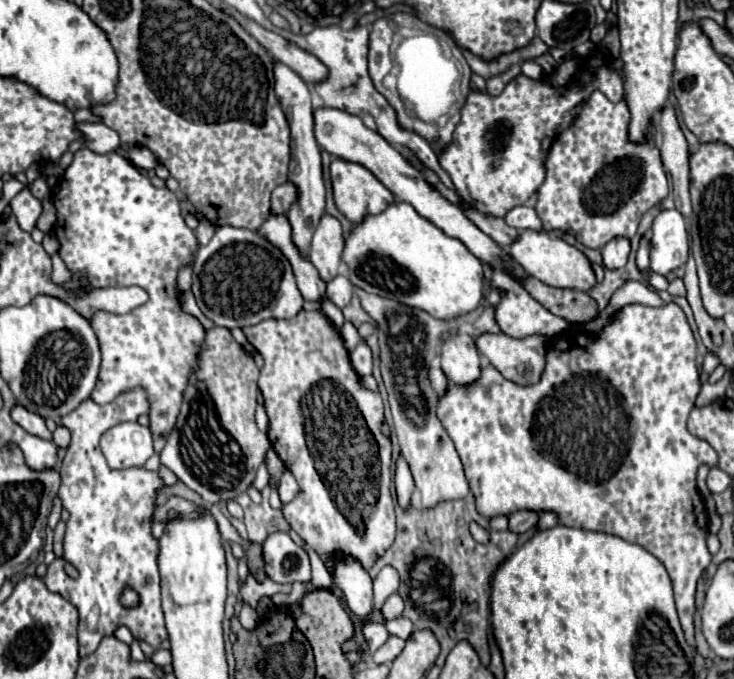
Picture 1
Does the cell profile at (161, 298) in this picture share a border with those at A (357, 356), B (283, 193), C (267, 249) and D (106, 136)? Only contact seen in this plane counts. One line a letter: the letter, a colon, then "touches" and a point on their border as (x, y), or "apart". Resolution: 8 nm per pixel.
A: apart
B: apart
C: touches (194, 255)
D: touches (98, 152)

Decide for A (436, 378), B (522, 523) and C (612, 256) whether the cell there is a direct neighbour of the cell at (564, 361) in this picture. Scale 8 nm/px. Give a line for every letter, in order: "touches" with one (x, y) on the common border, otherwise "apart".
A: touches (446, 391)
B: touches (522, 510)
C: apart

